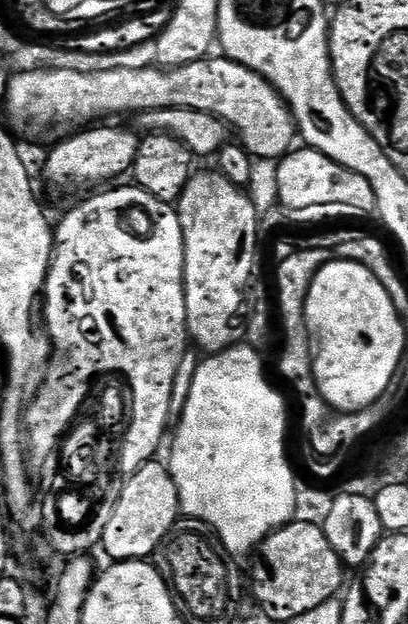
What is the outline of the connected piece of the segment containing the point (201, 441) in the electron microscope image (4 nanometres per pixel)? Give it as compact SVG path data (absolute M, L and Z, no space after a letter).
M246 344L204 357L197 368L197 376L193 376L189 400L177 420L179 427L176 430L174 427L170 439L169 469L177 484L180 511L186 517L188 514L212 526L218 545L228 555L247 554L250 550L252 553L272 532L287 525L295 516L297 481L287 459L287 406L282 396L267 383L267 374L259 358L262 358L260 351Z

